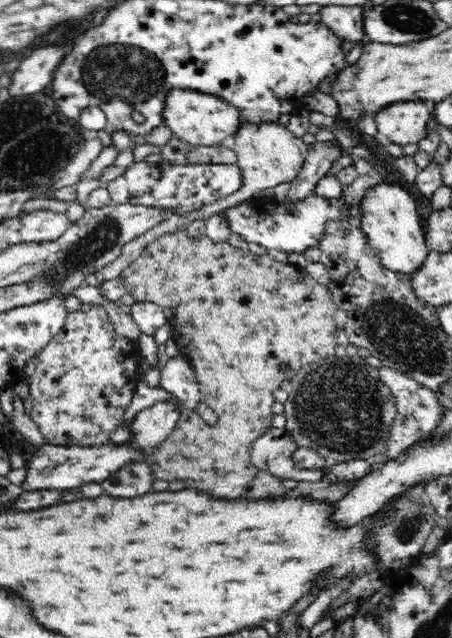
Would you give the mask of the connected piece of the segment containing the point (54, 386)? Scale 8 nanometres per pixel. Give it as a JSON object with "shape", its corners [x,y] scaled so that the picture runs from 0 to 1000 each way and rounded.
{"shape":[[[179,475],[179,483],[168,489],[157,489],[150,492],[144,511],[117,527],[113,533],[100,541],[100,545],[91,547],[84,556],[80,556],[84,569],[80,571],[75,586],[60,594],[62,597],[62,625],[60,630],[69,633],[66,654],[73,661],[82,665],[82,671],[100,685],[104,694],[122,699],[215,699],[228,697],[243,693],[241,680],[272,663],[272,650],[277,649],[277,641],[290,633],[290,624],[294,624],[294,614],[299,607],[310,597],[310,564],[314,555],[310,553],[310,544],[303,541],[301,534],[277,530],[259,520],[250,513],[250,506],[241,503],[241,495],[232,487],[232,483],[223,478],[201,476],[201,475]]]}

